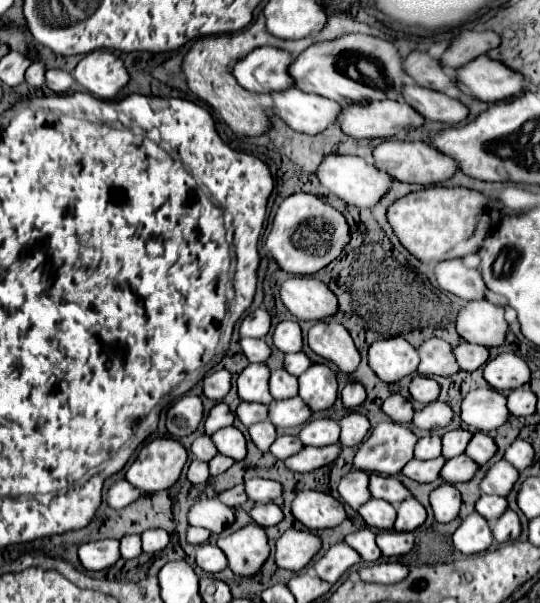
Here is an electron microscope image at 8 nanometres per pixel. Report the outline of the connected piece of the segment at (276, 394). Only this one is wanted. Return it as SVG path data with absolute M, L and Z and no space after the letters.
M273 370L271 378L269 378L269 392L275 400L285 400L285 398L293 398L297 396L297 378L291 376L287 370Z

